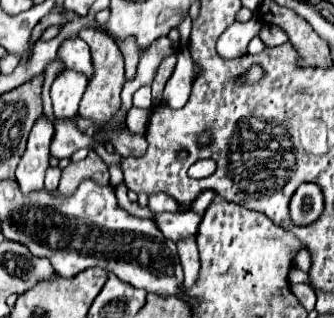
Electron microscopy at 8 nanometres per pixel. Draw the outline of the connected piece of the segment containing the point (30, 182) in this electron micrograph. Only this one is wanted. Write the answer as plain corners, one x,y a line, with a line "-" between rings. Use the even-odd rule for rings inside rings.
42,113
38,117
38,121
34,123
32,131
30,131
26,151
24,151
24,155
20,159
20,165
16,169
16,181
18,181
18,185
20,185
24,195
44,189
44,175
46,175
46,169
50,167
50,143
52,143
52,139
54,139
54,119
48,119

